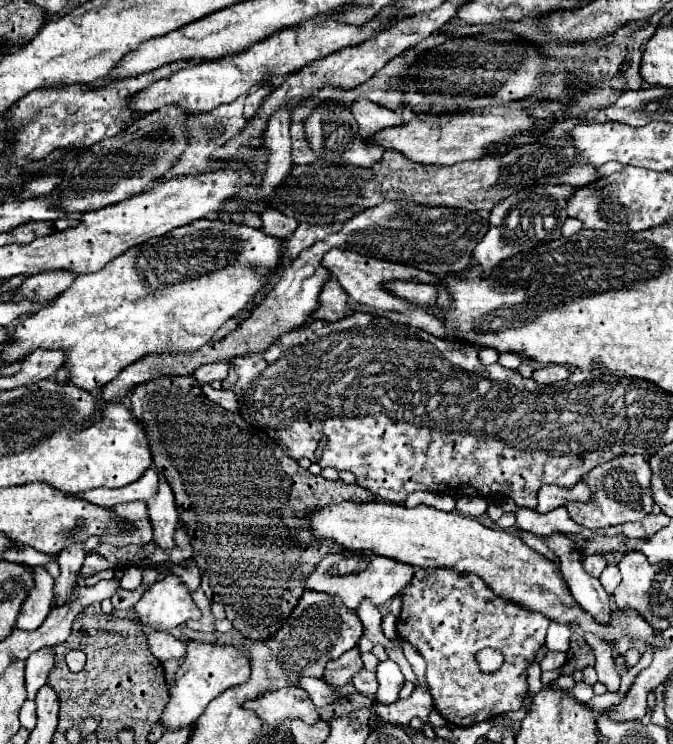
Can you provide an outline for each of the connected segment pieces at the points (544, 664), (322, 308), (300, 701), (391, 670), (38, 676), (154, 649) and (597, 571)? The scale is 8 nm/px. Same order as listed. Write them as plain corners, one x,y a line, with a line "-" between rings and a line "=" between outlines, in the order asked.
547,652
545,658
541,660
541,670
557,670
559,666
563,666
567,654
563,652
=
331,276
321,294
319,294
319,306
317,310
311,314
311,318
315,320
327,320
327,322
333,322
333,320
341,320
345,318
345,302
349,300
349,296
341,290
339,282
=
295,686
267,692
261,698
245,702
243,708
253,710
257,714
257,718
261,718
265,724
273,724
273,726
287,724
295,718
303,720
305,724
315,724
319,720
309,694
=
385,660
377,664
377,678
379,678
379,690
377,690
377,698
385,704
391,704
399,698
399,690
405,682
401,668
397,662
393,660
=
41,648
27,658
25,690
27,690
29,700
35,700
35,694
47,682
47,676
49,676
53,664
55,664
55,660
53,660
53,650
51,648
=
149,632
147,642
149,642
151,654
161,662
173,660
173,658
183,658
185,650
187,650
185,642
171,636
169,632
=
595,554
595,556
587,556
585,562
583,562
583,566
585,566
585,570
587,570
589,574
601,576
601,572
603,572
605,566
607,566
607,560
605,560
601,554

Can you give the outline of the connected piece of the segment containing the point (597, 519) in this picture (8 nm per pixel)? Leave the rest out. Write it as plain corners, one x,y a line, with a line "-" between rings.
625,454
611,462
605,462
593,468
585,482
591,488
591,500
587,504
567,504
567,512
573,522
597,530
607,526
617,526
625,522
635,522
651,514
653,498
651,498
651,468
645,456
641,454

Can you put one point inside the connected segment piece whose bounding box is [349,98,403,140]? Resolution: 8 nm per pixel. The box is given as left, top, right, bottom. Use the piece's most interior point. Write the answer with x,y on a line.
370,117

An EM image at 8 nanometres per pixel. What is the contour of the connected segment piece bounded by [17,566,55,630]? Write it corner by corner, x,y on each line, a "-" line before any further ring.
43,566
33,568
35,586
29,590
27,598
21,604
21,612
17,616
17,628
35,630
49,614
49,604
53,600
53,578

